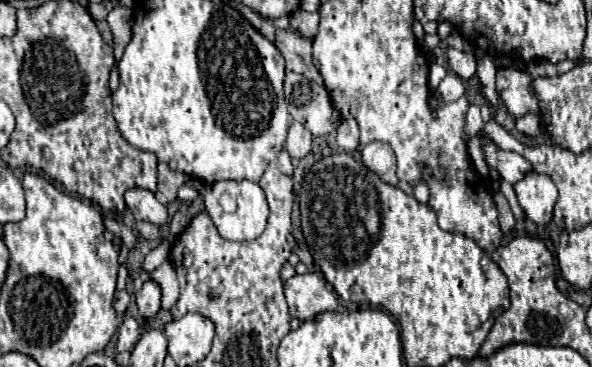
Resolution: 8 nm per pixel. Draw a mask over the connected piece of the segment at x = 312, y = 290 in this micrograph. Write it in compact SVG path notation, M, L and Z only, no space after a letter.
M319 271L293 275L285 281L285 293L291 317L301 321L315 317L321 311L335 311L339 307L336 294Z

